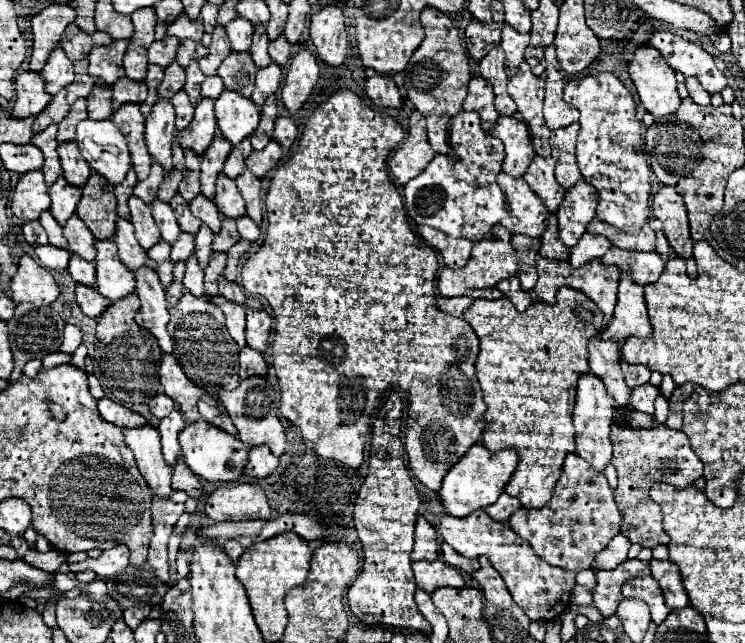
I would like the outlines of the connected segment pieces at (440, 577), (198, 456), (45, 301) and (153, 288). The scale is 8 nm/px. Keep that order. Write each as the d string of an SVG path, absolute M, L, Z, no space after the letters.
M415 561L413 573L417 587L427 593L433 593L439 587L465 587L465 579L461 577L461 573L443 561Z
M197 421L197 423L187 425L181 431L179 443L181 443L181 453L183 453L185 463L197 477L201 477L205 481L221 481L221 483L241 481L243 469L249 459L247 457L249 451L243 447L243 443L237 437L221 431L219 427L215 427L207 421Z
M23 255L19 259L19 269L15 273L15 277L11 279L11 299L15 303L33 303L33 305L51 305L55 299L59 297L59 285L55 283L53 275L49 269L41 267L33 257L29 255Z
M141 267L141 271L135 271L137 279L137 297L141 299L141 309L135 315L135 323L157 339L163 353L173 351L173 339L167 333L169 323L169 311L167 311L167 299L165 289L161 287L161 281L157 279L157 273L149 267Z

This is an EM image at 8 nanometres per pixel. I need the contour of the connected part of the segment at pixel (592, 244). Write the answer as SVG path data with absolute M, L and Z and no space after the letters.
M585 233L579 243L575 247L571 247L571 255L569 255L569 263L573 267L581 267L585 263L589 263L591 259L599 259L605 255L605 251L611 247L609 239L603 235L591 235Z

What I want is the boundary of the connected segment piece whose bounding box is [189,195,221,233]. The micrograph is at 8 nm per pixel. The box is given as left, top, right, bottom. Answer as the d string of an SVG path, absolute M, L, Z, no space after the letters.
M197 195L191 203L189 203L189 209L191 213L201 219L201 223L205 223L213 233L219 233L221 229L221 213L217 211L215 203L205 199L203 195Z

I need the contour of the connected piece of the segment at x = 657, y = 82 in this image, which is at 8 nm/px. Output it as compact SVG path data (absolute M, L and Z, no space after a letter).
M649 45L637 47L629 63L629 77L639 93L641 105L655 117L677 111L681 97L677 93L675 71L665 63L661 53Z

